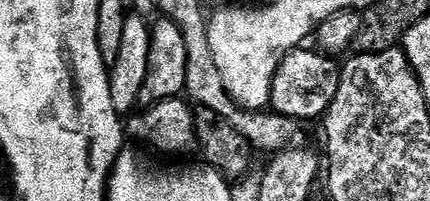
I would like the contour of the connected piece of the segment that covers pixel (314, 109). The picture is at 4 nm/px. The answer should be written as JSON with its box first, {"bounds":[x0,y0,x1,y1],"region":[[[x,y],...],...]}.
{"bounds":[270,48,342,120],"region":[[[308,48],[287,51],[280,58],[280,67],[276,69],[276,75],[272,81],[270,106],[275,113],[287,118],[320,120],[327,114],[330,104],[338,96],[342,66],[335,57],[317,52],[315,49],[312,49],[313,51],[304,49]]]}

